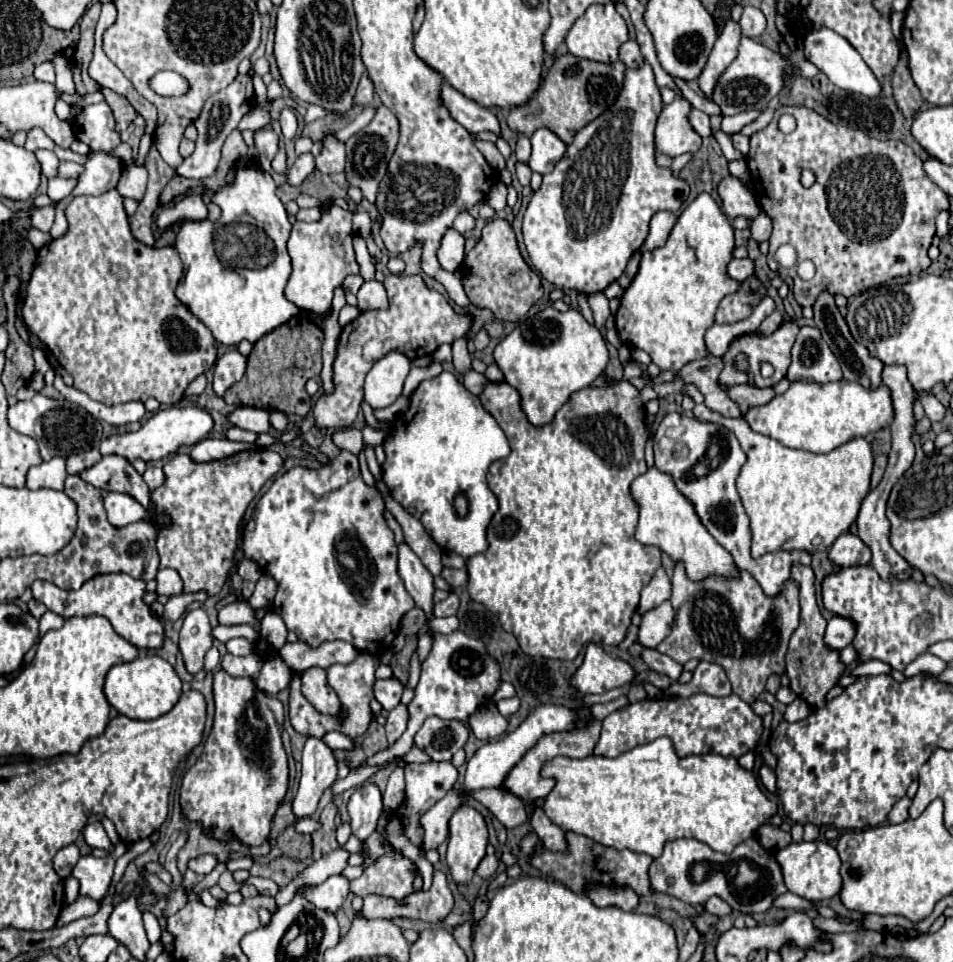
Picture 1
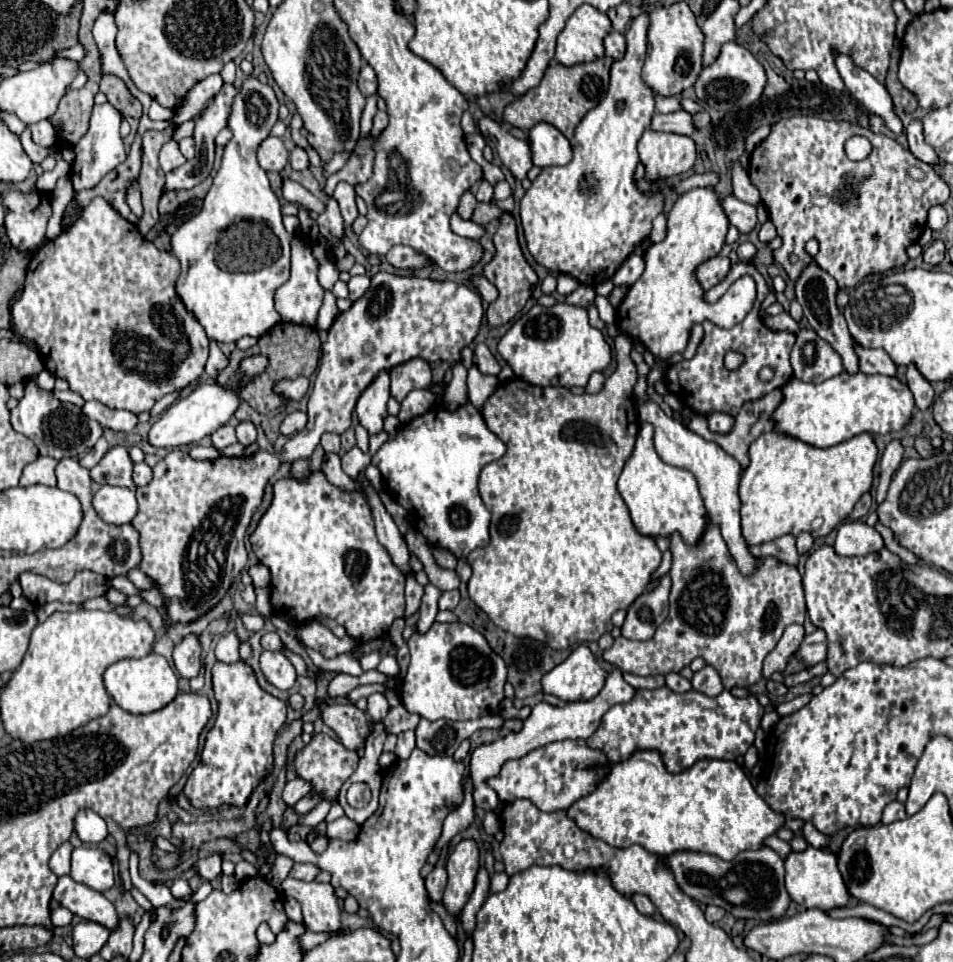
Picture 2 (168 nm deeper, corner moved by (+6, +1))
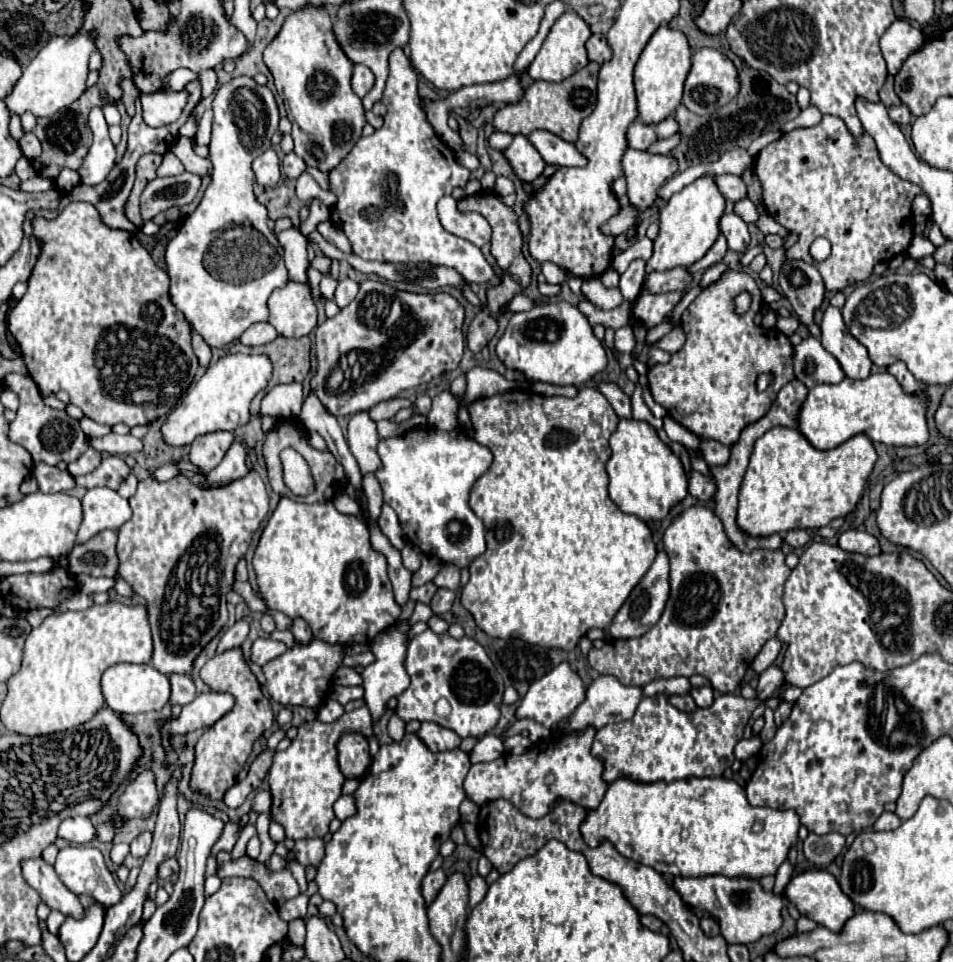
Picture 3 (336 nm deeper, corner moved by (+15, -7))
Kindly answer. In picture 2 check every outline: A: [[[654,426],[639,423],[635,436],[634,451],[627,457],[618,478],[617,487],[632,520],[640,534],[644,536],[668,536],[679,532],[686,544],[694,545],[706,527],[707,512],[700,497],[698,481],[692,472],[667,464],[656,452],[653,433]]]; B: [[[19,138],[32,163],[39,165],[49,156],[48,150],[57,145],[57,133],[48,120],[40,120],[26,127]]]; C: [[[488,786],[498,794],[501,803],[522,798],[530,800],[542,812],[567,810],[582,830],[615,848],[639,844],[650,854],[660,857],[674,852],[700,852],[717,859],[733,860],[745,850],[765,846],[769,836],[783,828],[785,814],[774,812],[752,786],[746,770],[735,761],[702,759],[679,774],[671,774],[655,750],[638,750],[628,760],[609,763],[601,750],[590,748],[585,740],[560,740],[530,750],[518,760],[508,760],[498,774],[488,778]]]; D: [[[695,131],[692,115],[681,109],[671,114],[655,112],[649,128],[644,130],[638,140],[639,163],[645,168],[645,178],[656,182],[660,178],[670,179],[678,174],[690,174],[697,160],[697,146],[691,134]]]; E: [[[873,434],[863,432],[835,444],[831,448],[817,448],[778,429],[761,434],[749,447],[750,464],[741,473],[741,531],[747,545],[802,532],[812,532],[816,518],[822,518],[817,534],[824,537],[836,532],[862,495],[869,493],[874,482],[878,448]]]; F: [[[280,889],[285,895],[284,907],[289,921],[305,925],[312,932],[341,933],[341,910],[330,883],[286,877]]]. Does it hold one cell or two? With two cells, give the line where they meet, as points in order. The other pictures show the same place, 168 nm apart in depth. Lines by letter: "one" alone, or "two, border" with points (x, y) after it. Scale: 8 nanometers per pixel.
A: one
B: two, border (28, 126), (33, 140), (48, 149)
C: two, border (610, 764), (608, 766), (609, 771), (595, 790), (583, 795), (566, 809)
D: two, border (649, 126), (655, 131), (678, 133), (690, 137)
E: one
F: two, border (285, 897), (291, 896), (299, 903), (305, 924)

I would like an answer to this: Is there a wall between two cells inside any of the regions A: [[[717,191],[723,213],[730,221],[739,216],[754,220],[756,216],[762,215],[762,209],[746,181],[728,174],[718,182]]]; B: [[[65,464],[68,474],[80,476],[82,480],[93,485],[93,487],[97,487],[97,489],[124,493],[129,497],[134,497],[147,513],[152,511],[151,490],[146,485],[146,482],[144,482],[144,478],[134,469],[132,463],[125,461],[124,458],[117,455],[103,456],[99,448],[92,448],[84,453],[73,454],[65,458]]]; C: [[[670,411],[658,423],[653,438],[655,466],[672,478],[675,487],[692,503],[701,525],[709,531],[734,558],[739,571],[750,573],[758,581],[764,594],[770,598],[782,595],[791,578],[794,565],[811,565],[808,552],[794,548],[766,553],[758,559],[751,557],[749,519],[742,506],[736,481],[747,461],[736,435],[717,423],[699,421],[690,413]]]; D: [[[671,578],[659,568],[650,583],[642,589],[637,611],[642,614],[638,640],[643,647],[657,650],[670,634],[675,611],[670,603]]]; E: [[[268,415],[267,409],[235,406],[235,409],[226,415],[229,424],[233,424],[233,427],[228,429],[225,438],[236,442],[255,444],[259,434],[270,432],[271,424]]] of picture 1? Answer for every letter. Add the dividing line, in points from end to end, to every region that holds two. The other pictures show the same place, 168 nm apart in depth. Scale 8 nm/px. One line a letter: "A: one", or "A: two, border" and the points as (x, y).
A: one
B: two, border (102, 455), (94, 464), (84, 468), (78, 475)
C: one
D: two, border (669, 600), (664, 600), (642, 614)
E: two, border (233, 426), (239, 426), (258, 434)

